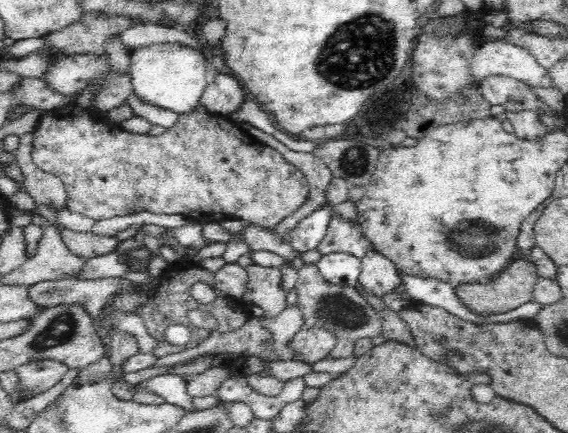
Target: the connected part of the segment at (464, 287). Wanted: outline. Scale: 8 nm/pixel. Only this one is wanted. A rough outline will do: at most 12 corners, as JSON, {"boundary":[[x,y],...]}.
{"boundary":[[510,262],[488,284],[455,285],[477,314],[501,314],[533,300],[533,263]]}

